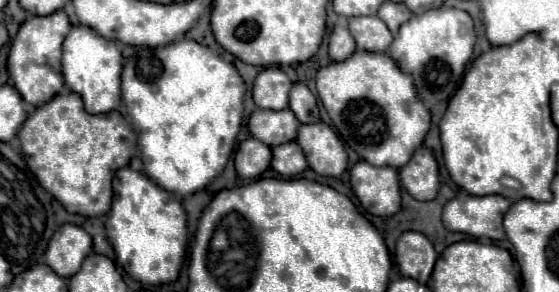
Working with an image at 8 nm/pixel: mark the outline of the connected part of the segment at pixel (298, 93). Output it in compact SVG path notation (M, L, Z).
M294 83L290 91L290 109L294 111L300 123L316 123L320 121L320 111L316 97L304 83Z

